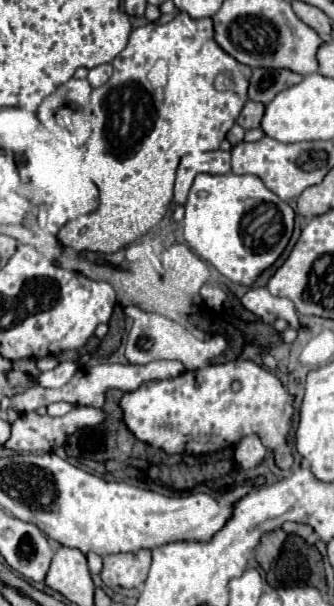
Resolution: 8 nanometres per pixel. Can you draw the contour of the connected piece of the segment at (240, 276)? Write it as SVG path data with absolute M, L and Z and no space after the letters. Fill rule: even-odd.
M197 174L185 202L185 242L207 262L211 262L231 282L251 286L259 272L269 268L285 250L293 232L293 208L273 194L259 176L251 174Z

